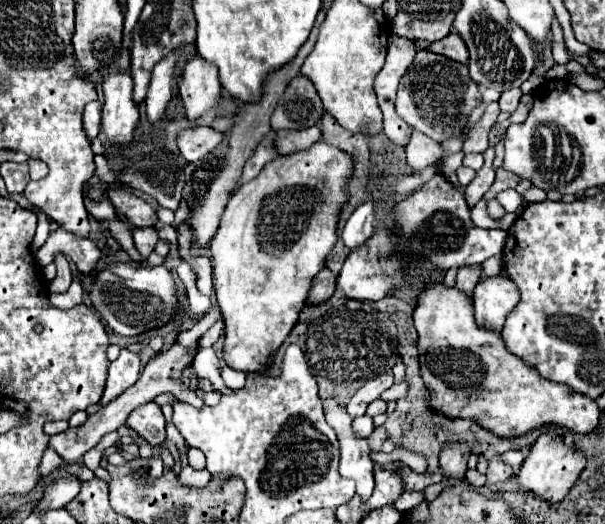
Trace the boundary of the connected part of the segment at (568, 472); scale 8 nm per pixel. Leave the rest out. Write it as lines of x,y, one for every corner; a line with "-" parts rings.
544,432
532,444
532,450
524,460
524,464
518,472
518,484
524,490
530,490
536,496
556,504
556,502
562,502
566,498
566,494
576,484
576,480
578,480
580,472
584,470
584,466
586,466
586,458
580,450
566,446
564,440
556,432

